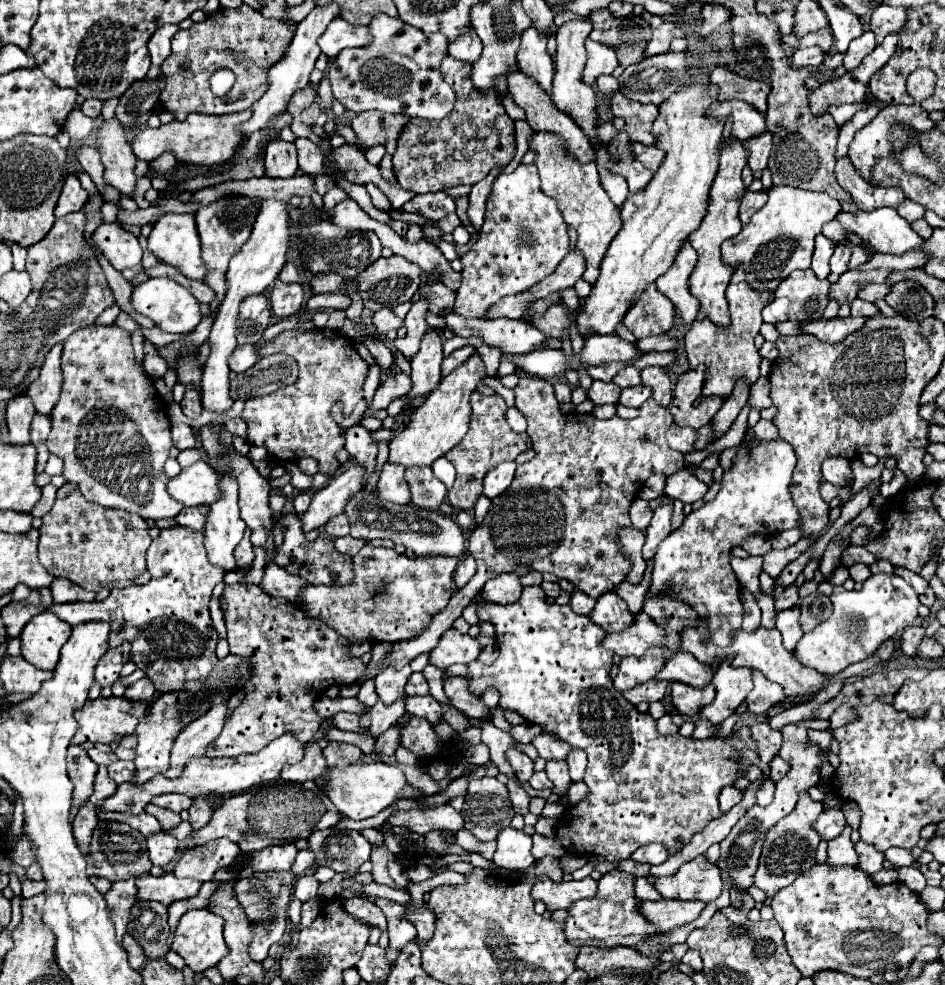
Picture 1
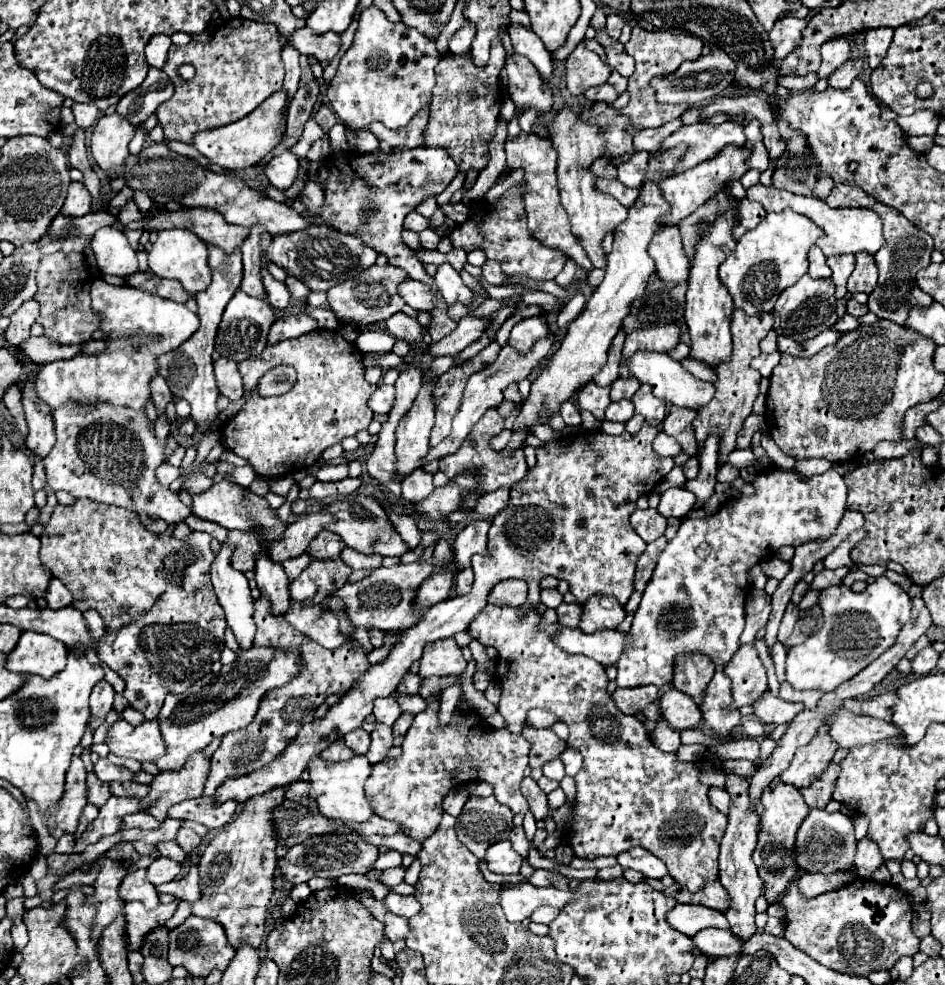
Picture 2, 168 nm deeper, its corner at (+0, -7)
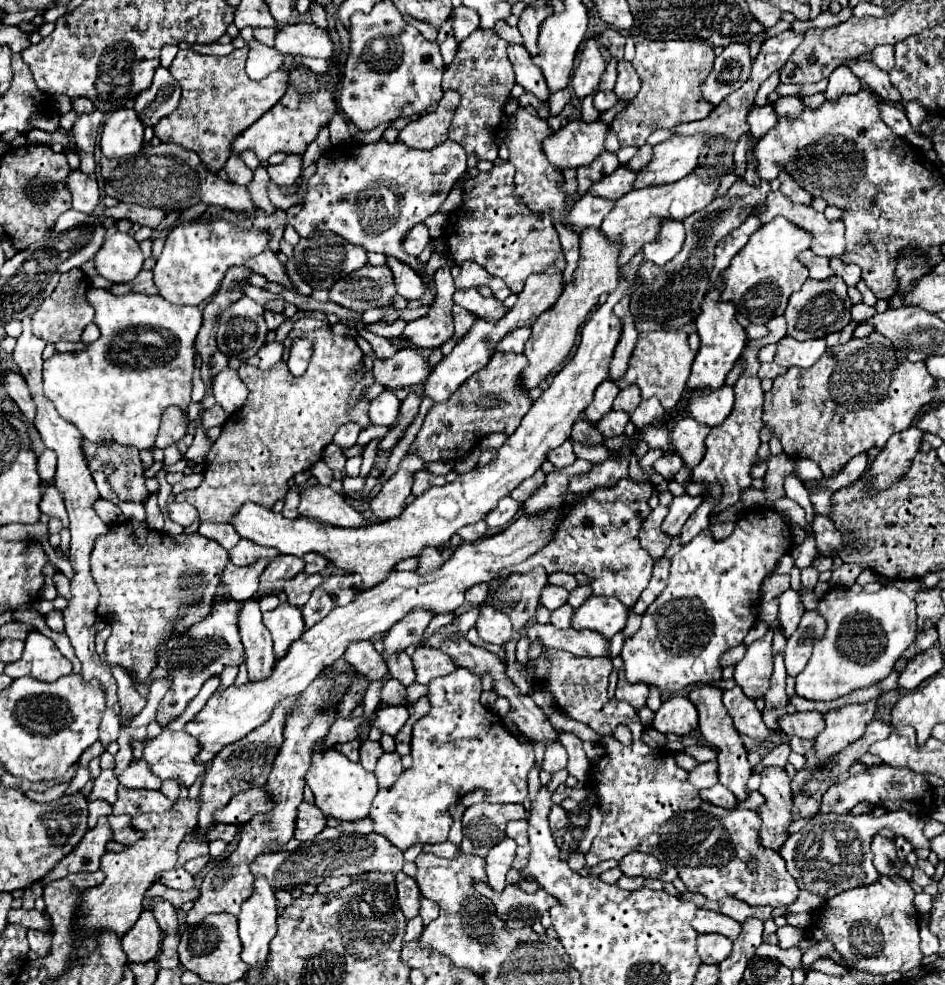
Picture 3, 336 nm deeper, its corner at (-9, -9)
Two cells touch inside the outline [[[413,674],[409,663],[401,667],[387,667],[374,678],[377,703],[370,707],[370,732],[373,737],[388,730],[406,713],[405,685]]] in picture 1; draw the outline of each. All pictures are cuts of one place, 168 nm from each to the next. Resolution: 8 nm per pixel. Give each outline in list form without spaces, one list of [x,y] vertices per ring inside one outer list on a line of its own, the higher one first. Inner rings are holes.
[[[409,663],[401,667],[387,667],[374,678],[378,699],[385,704],[391,704],[405,695],[405,685],[413,674]]]
[[[406,695],[395,700],[391,704],[382,703],[380,699],[377,699],[377,703],[370,707],[370,732],[373,737],[378,737],[380,734],[388,730],[390,726],[397,723],[397,720],[401,718],[402,714],[406,713],[405,709]]]

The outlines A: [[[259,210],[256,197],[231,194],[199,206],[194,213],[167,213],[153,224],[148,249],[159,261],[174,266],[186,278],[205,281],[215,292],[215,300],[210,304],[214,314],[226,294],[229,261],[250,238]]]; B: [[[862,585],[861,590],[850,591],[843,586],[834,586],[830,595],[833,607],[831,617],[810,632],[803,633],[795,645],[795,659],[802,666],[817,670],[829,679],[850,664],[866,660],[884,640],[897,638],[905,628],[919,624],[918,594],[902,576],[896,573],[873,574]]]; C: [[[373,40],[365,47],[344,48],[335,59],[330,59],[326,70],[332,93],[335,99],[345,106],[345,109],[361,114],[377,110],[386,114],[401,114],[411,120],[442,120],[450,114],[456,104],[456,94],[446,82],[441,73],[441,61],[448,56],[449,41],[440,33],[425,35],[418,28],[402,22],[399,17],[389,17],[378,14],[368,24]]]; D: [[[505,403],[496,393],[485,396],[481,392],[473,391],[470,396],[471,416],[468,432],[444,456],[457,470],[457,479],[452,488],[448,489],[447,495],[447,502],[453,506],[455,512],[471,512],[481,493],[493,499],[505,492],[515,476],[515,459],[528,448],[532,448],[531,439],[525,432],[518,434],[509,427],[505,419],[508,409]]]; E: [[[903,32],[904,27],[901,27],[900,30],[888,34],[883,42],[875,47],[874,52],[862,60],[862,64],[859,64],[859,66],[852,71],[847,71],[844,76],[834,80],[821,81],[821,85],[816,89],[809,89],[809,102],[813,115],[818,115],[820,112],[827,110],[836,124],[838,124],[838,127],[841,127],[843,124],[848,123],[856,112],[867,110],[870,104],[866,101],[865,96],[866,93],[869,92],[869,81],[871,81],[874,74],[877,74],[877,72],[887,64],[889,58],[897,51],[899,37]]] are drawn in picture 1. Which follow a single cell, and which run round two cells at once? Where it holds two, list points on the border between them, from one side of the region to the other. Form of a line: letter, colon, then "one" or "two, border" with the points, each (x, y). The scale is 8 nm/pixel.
A: two, border (194, 213), (195, 226), (200, 240), (201, 257), (207, 268), (204, 280)
B: one
C: one
D: two, border (514, 461), (511, 459), (501, 461), (484, 476), (484, 492)
E: two, border (865, 101), (832, 104), (826, 109)

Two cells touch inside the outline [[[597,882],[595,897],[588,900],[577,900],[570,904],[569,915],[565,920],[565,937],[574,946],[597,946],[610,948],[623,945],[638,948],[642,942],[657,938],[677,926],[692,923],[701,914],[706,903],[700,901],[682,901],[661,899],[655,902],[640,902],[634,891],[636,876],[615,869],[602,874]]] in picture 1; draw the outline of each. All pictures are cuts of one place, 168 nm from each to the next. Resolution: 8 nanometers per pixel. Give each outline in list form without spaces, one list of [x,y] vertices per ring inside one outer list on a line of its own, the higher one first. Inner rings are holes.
[[[615,869],[602,874],[597,882],[598,889],[595,897],[588,900],[577,900],[570,904],[569,915],[565,920],[565,937],[574,946],[597,946],[610,948],[623,945],[638,948],[642,942],[657,938],[660,932],[640,914],[640,900],[636,898],[634,880],[636,876]]]
[[[661,899],[655,902],[640,902],[639,911],[645,921],[653,925],[660,934],[670,932],[677,926],[692,923],[701,914],[706,903]]]

